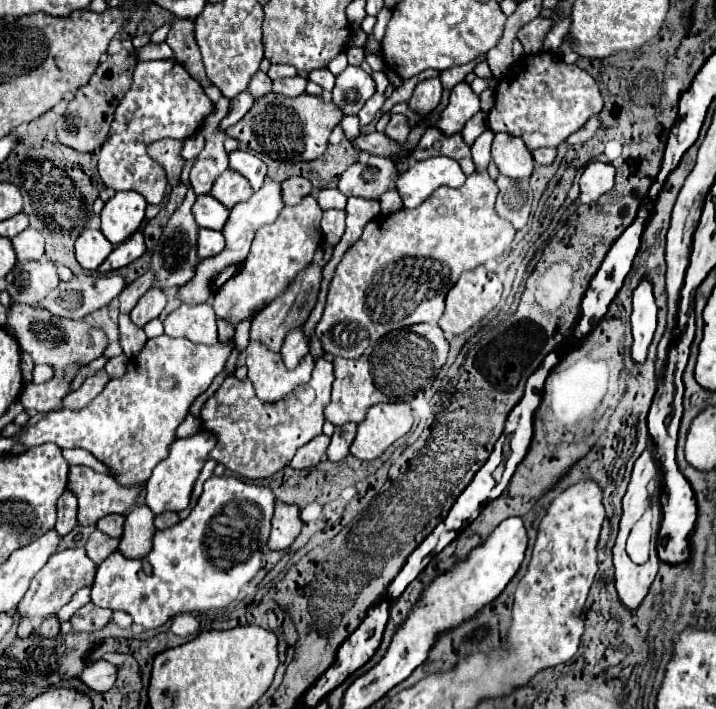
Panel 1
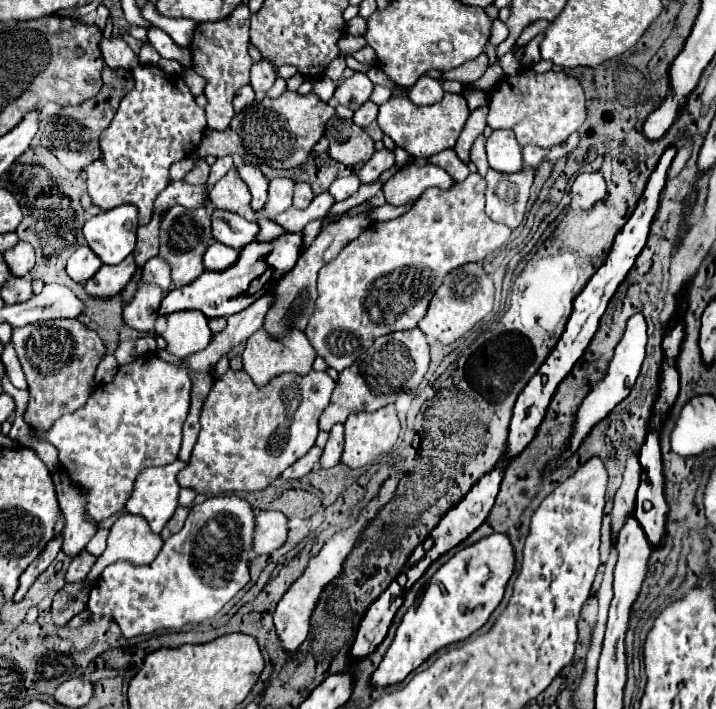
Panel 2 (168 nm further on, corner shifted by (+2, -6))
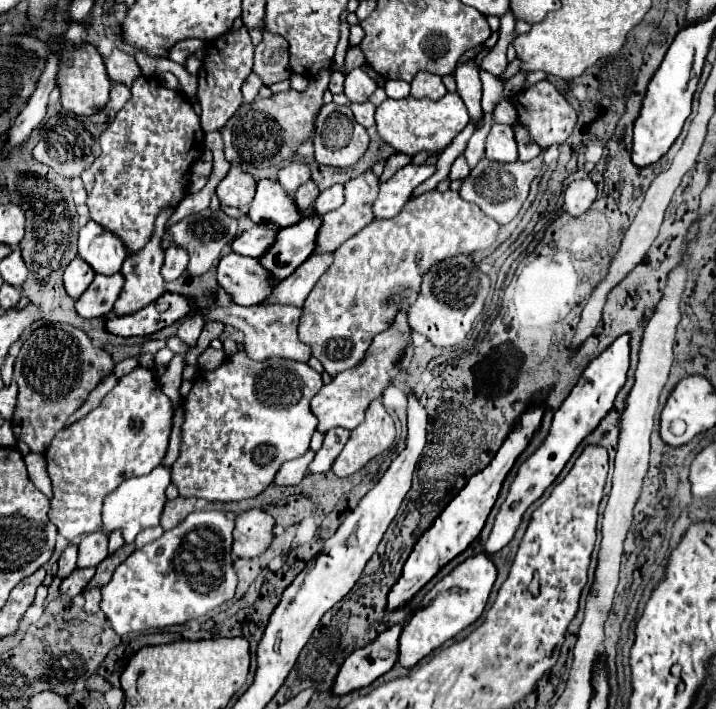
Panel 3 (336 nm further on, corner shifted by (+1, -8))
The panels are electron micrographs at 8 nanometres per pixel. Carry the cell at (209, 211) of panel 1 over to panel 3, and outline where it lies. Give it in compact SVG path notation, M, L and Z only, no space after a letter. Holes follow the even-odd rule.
M253 225L251 229L243 231L239 237L235 237L235 241L231 243L231 249L239 255L247 255L247 257L261 257L269 245L275 241L275 231Z

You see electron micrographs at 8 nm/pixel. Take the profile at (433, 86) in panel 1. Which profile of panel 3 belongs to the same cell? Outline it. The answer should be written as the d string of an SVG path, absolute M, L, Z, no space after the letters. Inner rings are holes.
M421 71L421 73L417 73L417 75L413 77L413 81L411 81L411 95L413 95L413 97L437 101L437 99L441 99L445 93L447 93L447 89L445 89L445 85L443 85L443 81L441 81L439 75Z

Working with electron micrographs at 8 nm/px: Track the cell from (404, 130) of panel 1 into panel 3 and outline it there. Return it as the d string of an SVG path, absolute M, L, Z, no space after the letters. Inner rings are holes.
M367 169L361 177L345 183L345 203L339 209L325 215L325 223L321 223L321 229L317 233L317 245L315 245L313 255L333 253L339 245L343 245L349 237L357 235L365 225L369 225L375 219L373 217L373 201L378 195L379 184L379 177L371 169Z

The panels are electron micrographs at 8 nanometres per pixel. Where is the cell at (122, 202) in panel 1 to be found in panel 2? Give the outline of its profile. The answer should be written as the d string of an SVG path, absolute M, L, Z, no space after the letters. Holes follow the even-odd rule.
M124 205L90 217L84 223L82 233L86 237L86 245L104 265L118 265L134 251L136 229L136 209L132 205Z

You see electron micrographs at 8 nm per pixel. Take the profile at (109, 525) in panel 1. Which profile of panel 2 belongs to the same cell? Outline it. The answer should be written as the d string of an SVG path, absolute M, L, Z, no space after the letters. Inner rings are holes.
M98 529L96 535L90 539L90 543L86 545L86 551L92 555L102 555L104 547L106 547L106 537L108 537L108 529Z

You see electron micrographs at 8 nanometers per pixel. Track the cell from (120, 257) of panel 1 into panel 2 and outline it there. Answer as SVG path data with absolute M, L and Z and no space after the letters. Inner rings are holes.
M128 255L128 259L124 259L124 263L118 263L116 267L106 267L106 265L100 267L98 273L92 279L88 279L84 289L92 297L110 299L124 291L134 273L136 273L136 263L132 263L132 255Z

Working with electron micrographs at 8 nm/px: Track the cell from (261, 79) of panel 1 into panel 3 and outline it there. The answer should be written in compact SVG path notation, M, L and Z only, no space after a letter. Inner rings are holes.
M263 33L263 41L255 47L255 65L253 73L257 73L263 85L273 85L289 79L289 51L287 41L283 37Z

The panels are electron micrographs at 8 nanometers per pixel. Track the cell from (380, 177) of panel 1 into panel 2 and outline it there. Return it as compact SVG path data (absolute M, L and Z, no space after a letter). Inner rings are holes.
M350 175L350 177L336 179L328 187L328 193L332 195L334 201L342 201L342 199L348 199L352 193L356 193L358 187L360 187L360 179L356 179L356 175Z

